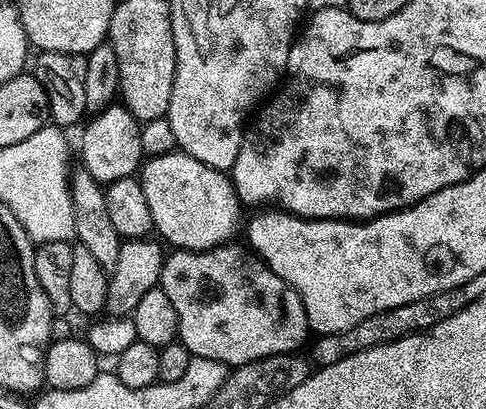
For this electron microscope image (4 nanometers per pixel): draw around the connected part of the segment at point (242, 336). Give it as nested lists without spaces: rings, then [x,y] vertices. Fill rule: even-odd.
[[[226,243],[217,245],[213,249],[173,249],[168,254],[161,268],[161,279],[159,287],[163,291],[167,291],[167,299],[171,299],[172,305],[175,306],[175,315],[179,315],[179,327],[177,328],[177,336],[182,345],[187,347],[187,351],[194,357],[202,357],[203,359],[215,359],[219,363],[223,363],[227,367],[236,367],[246,365],[252,361],[259,359],[267,359],[271,355],[283,355],[284,353],[296,353],[302,347],[305,336],[310,336],[311,330],[307,323],[307,315],[303,311],[303,303],[299,299],[297,292],[288,285],[283,279],[279,279],[279,275],[275,275],[275,271],[271,271],[265,266],[264,261],[256,256],[252,249],[244,244]]]

